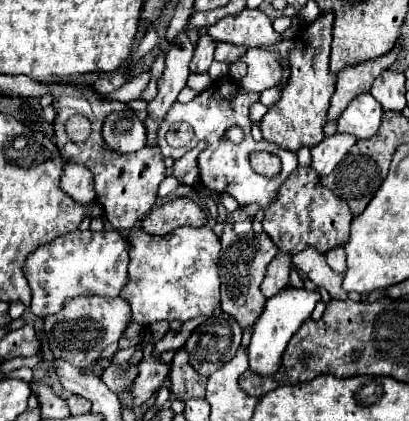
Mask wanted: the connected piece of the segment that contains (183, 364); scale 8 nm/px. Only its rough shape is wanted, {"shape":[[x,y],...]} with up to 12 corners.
{"shape":[[185,349],[175,353],[169,379],[181,401],[205,395],[207,377],[195,373]]}

